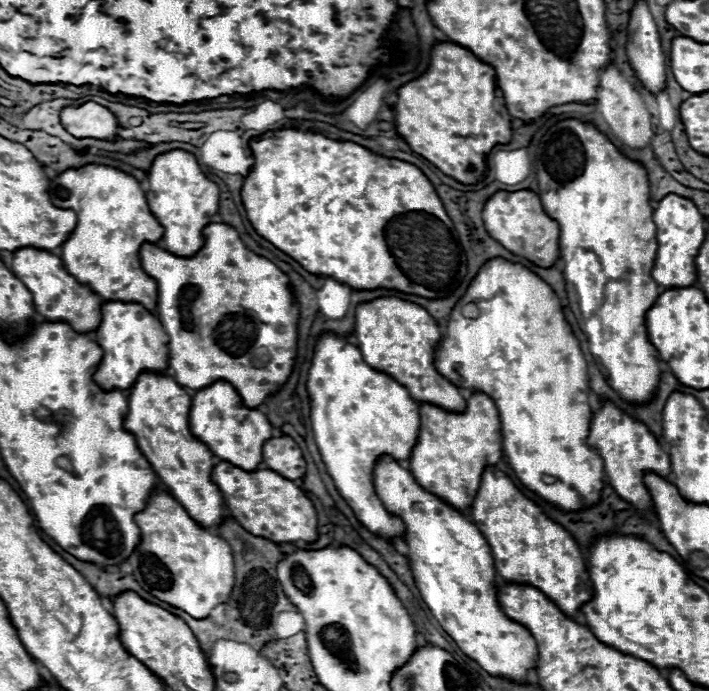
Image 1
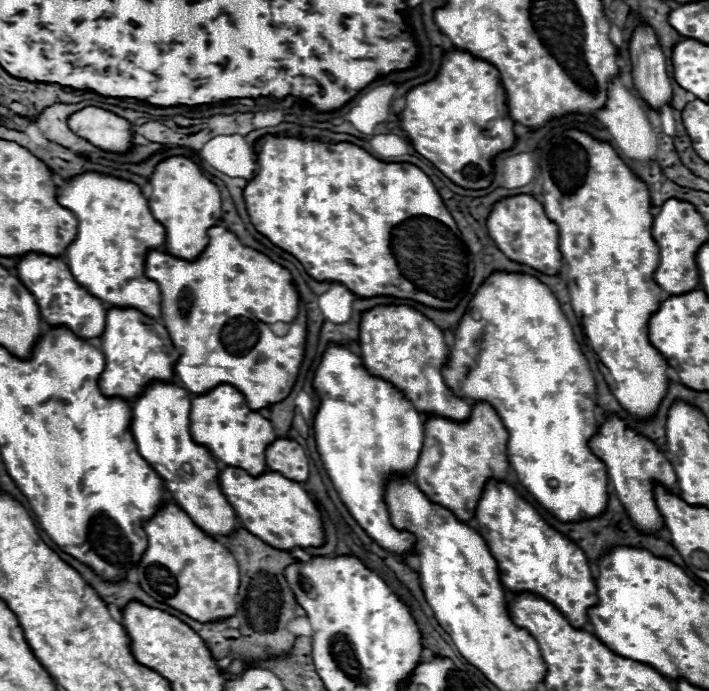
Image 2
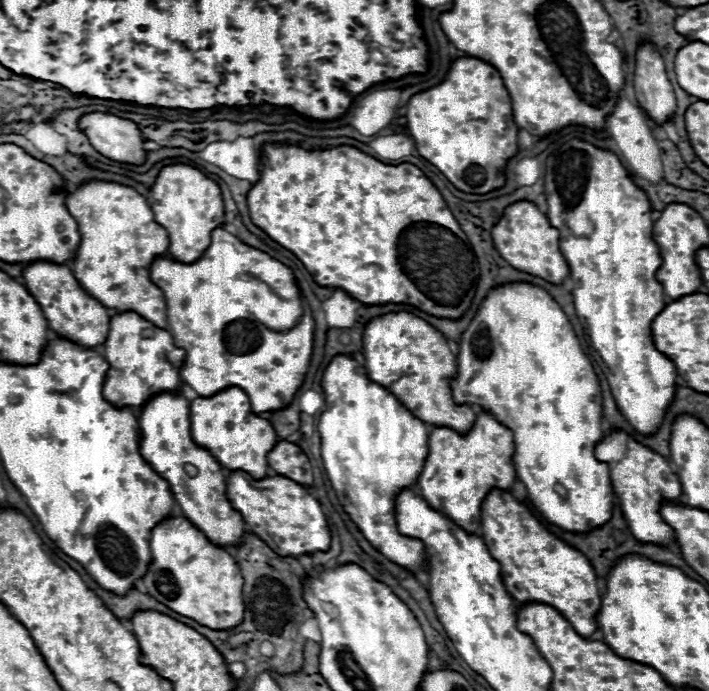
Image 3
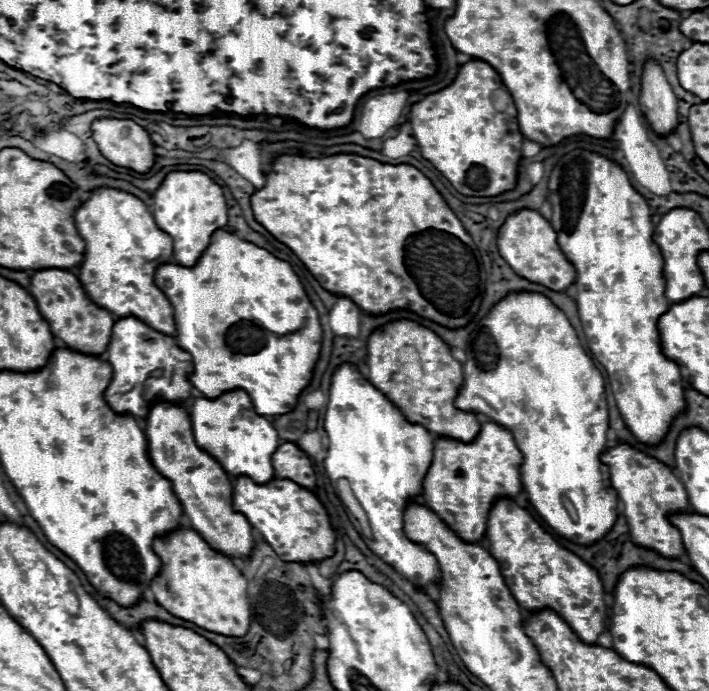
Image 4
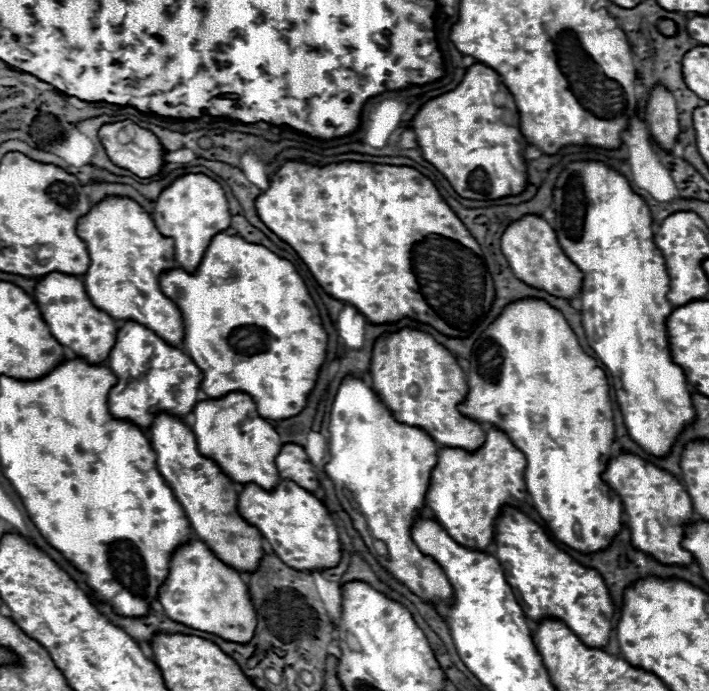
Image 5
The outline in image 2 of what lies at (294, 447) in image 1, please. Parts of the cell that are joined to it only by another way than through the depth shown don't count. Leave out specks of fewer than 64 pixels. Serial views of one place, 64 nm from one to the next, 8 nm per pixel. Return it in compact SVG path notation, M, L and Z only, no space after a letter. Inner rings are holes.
M286 438L274 440L266 448L266 466L272 472L278 472L284 478L290 478L296 482L306 482L310 478L308 458L302 446L296 444L294 440L286 440Z

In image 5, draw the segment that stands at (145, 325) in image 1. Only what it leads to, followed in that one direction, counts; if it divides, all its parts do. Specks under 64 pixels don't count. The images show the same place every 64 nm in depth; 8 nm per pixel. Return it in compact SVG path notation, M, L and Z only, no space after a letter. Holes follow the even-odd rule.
M126 322L118 330L116 346L110 352L108 366L114 372L114 376L118 378L118 384L110 390L110 396L108 396L110 414L116 420L128 420L128 422L136 424L144 432L152 426L158 412L168 412L168 414L184 420L198 402L196 394L200 390L200 370L196 368L196 364L192 364L192 358L188 354L184 354L182 350L164 344L164 340L160 340L154 332L148 332L148 328L144 328L142 324Z

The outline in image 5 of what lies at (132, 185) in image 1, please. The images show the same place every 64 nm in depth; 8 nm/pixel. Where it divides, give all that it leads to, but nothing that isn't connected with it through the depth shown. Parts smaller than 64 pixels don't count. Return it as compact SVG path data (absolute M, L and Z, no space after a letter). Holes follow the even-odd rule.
M106 198L104 202L96 204L86 218L78 222L78 236L86 242L88 256L90 256L90 268L84 274L82 282L84 288L92 300L92 304L106 312L114 320L132 320L148 330L152 330L156 336L160 336L166 344L174 348L182 348L184 344L184 320L180 316L180 308L172 300L160 292L160 276L168 268L176 268L176 258L174 258L174 244L172 240L164 238L156 226L150 214L142 210L134 200L130 198Z

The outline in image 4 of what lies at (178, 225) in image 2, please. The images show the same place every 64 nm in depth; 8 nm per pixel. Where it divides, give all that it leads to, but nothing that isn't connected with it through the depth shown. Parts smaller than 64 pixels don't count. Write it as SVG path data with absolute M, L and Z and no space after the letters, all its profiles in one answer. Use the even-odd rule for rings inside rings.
M170 172L152 196L152 216L160 230L174 240L174 260L194 266L210 244L210 236L228 224L228 206L222 188L204 172Z

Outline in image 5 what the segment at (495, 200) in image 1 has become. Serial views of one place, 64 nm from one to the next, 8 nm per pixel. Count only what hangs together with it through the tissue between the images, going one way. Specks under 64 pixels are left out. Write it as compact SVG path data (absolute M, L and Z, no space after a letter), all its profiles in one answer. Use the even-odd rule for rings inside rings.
M524 216L518 222L510 224L506 232L502 234L502 254L506 256L512 272L516 278L526 282L532 288L546 290L552 296L572 300L574 296L580 294L584 274L564 256L564 250L558 244L558 236L554 228L540 216Z

